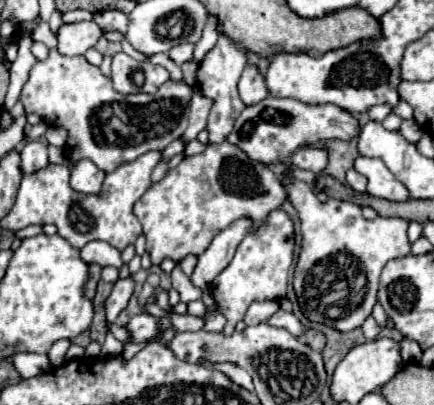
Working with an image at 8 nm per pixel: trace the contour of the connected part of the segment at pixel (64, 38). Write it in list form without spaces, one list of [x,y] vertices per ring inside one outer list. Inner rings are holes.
[[[94,21],[62,25],[58,31],[58,51],[62,55],[84,55],[102,37],[102,29]]]

